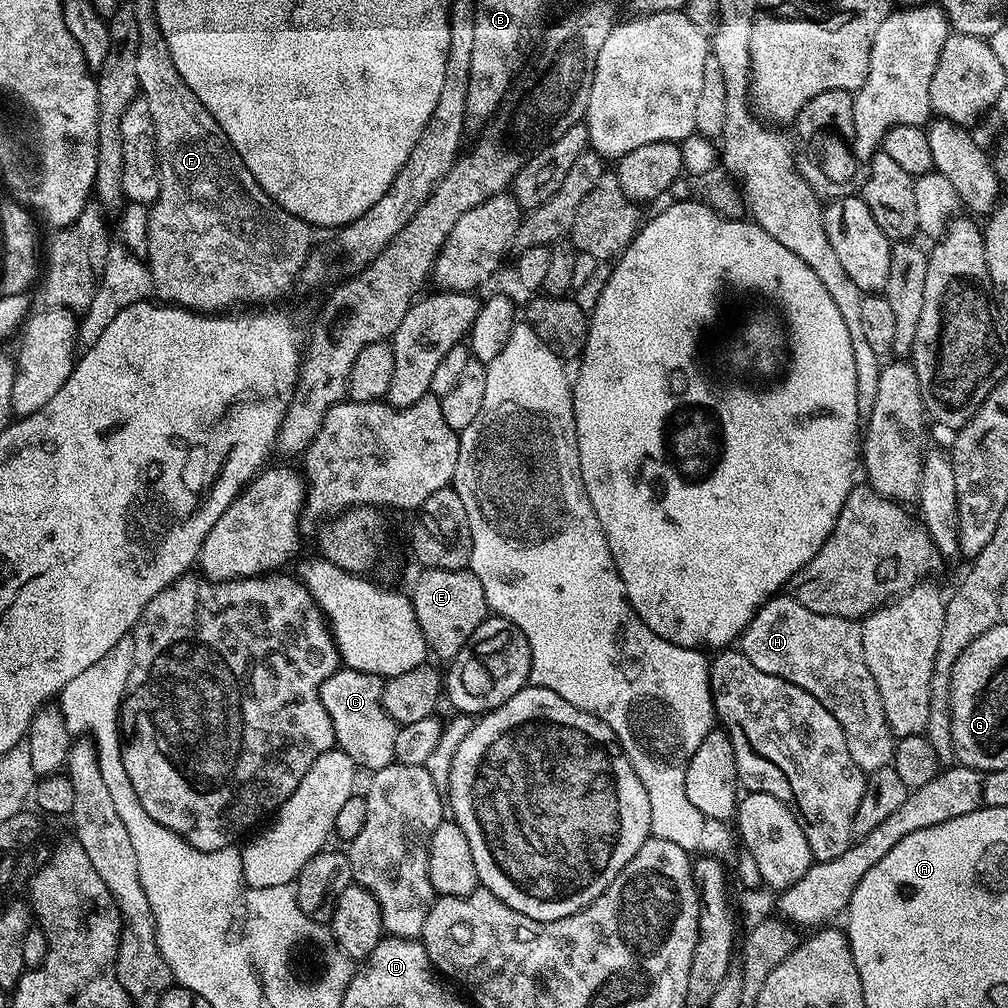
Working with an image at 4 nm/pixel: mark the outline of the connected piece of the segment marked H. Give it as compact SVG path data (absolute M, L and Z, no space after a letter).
M777 594L767 600L754 614L752 621L744 627L738 641L739 651L743 652L758 670L766 674L774 674L818 698L826 710L838 718L838 726L846 734L846 746L850 746L850 758L858 762L864 773L870 774L879 768L887 768L892 763L892 755L896 749L897 737L893 736L886 722L886 712L882 710L882 698L878 694L878 686L874 686L874 678L866 666L866 658L862 650L862 630L855 620L814 614L814 610L806 610L802 602L798 602L790 594Z

